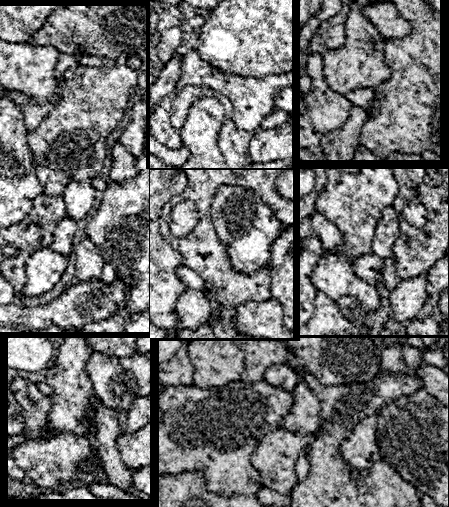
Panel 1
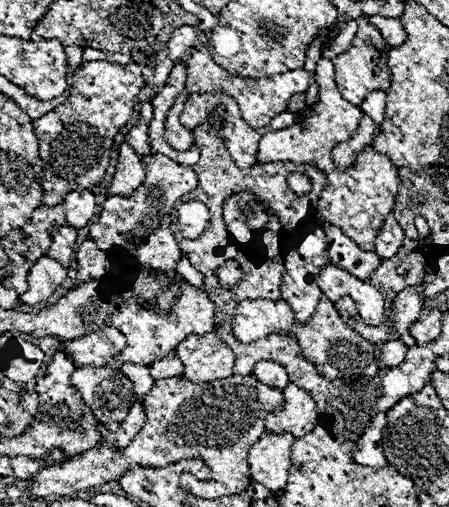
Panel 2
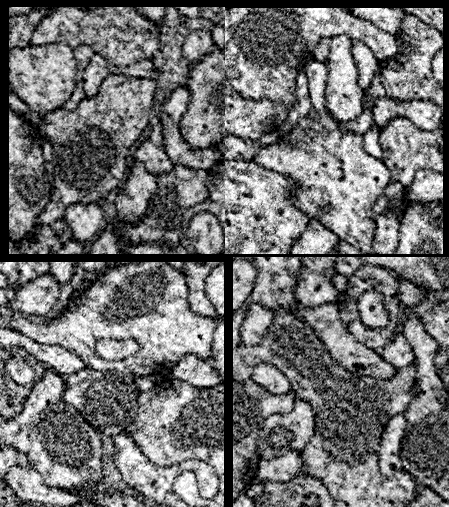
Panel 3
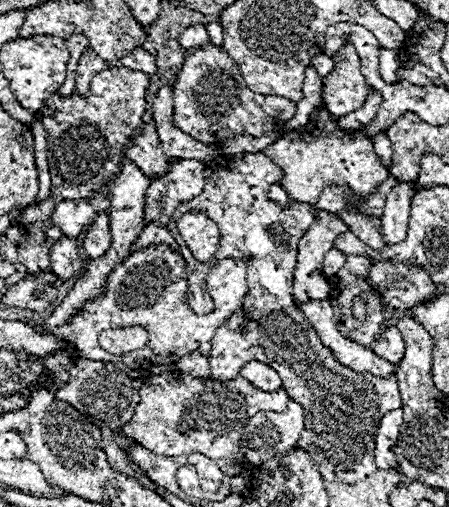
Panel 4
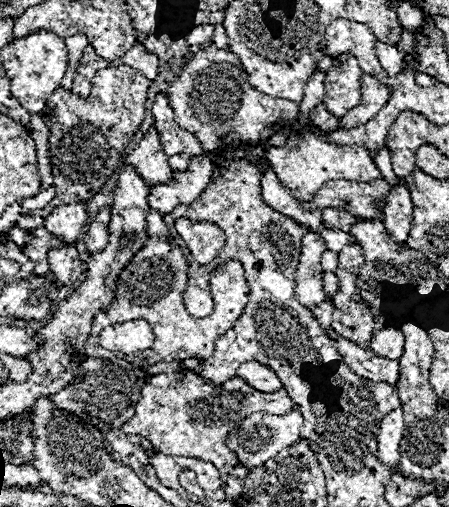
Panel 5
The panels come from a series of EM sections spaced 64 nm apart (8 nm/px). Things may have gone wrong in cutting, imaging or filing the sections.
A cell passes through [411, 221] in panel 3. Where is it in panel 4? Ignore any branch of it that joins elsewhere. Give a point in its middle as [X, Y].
[433, 243]

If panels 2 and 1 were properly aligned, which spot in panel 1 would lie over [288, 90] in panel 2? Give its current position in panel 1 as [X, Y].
[280, 89]

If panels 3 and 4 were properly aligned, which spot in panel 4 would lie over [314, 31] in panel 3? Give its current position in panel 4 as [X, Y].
[321, 23]

